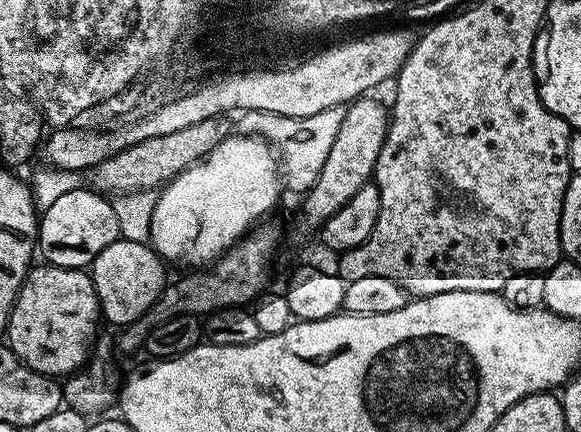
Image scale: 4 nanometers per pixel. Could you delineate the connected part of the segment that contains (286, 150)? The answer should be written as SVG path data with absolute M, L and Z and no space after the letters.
M333 106L324 112L316 112L316 116L293 118L252 110L241 117L243 118L241 129L251 136L266 139L274 147L279 159L282 159L280 168L284 173L284 186L287 191L305 192L320 176L324 160L328 160L332 140L336 140L336 132L340 132L342 112L343 107Z

